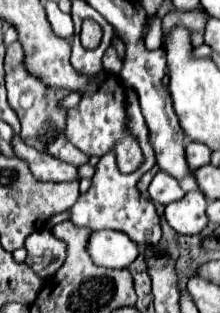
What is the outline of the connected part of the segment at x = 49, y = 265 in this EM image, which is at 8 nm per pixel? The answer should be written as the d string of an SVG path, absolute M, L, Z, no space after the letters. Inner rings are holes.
M36 230L32 232L26 242L26 264L40 276L50 278L64 262L64 242L58 242L58 238L52 236L50 230Z

